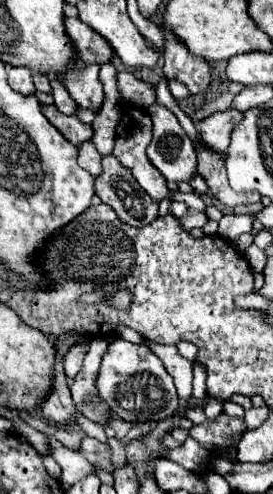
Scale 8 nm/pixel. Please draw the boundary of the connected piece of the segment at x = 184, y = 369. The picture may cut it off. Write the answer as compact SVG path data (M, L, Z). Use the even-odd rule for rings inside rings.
M147 341L145 343L147 347L153 349L155 355L161 357L165 369L171 373L171 377L175 379L175 387L177 387L177 393L179 397L185 397L185 399L191 399L191 381L193 381L193 373L191 373L191 367L193 363L187 361L185 357L179 355L177 347L175 345L161 345L161 343L153 343L153 341Z

